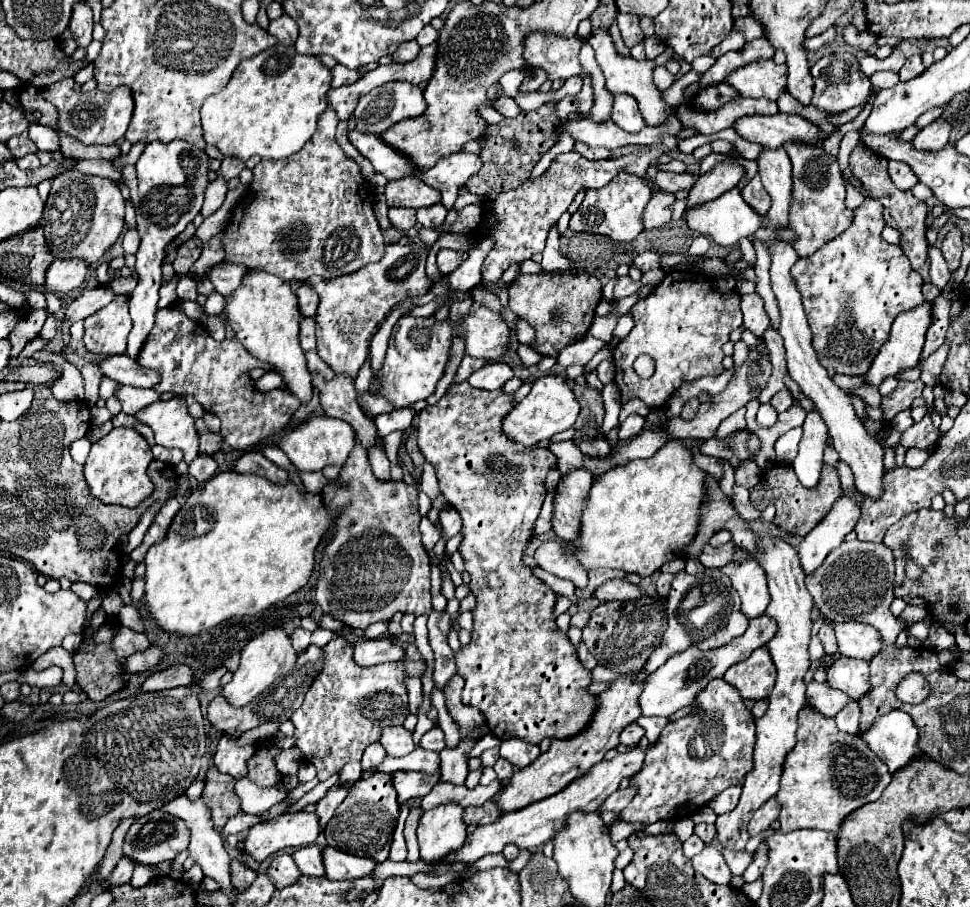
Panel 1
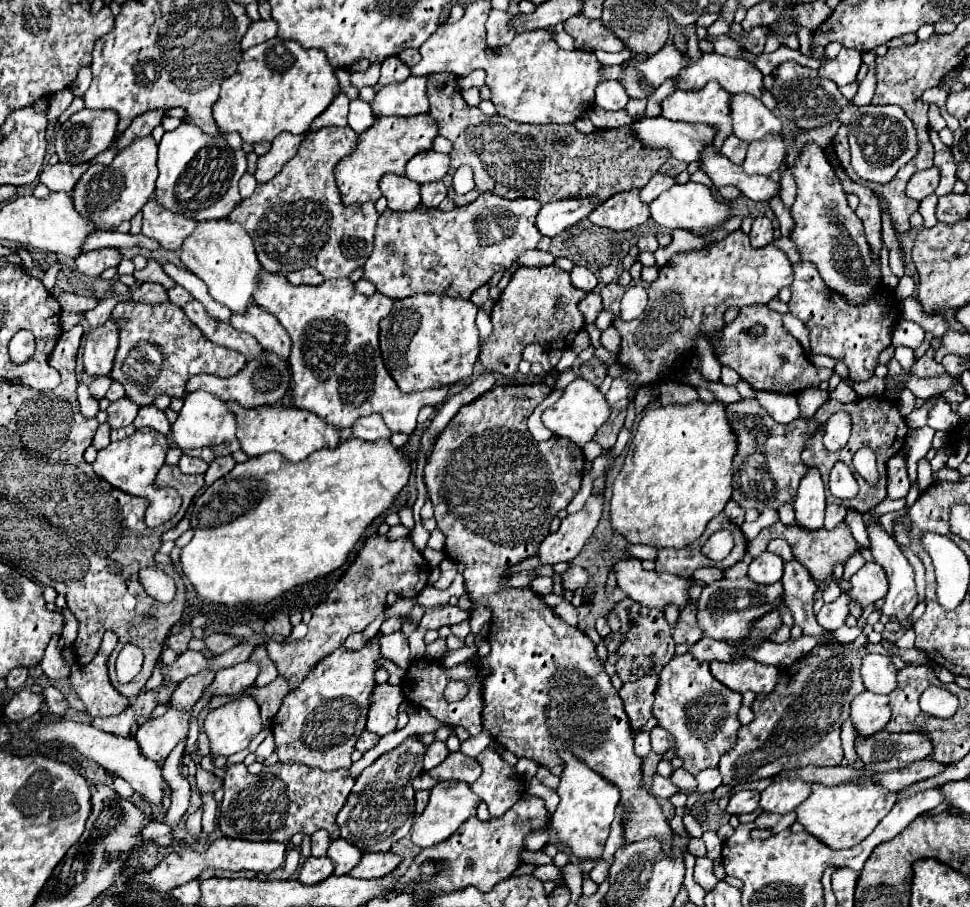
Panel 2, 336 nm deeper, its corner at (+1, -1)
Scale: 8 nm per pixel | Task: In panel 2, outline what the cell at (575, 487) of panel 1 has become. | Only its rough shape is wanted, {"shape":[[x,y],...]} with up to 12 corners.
{"shape":[[640,560],[610,570],[634,602],[678,610],[692,578],[646,572]]}

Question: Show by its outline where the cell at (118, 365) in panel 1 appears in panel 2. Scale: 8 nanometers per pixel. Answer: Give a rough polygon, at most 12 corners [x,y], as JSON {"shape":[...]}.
{"shape":[[262,350],[222,380],[192,376],[204,390],[242,408],[276,404],[292,384],[288,360]]}

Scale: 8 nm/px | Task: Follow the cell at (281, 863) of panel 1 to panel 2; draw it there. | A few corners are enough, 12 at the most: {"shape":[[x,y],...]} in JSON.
{"shape":[[308,858],[300,866],[302,884],[320,884],[334,872],[330,858]]}

